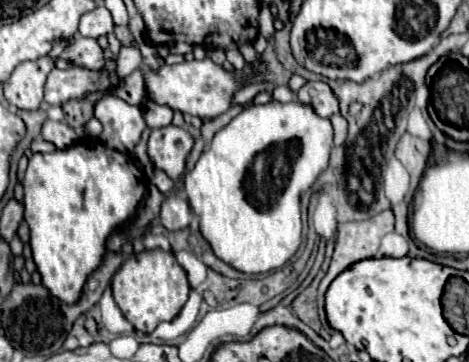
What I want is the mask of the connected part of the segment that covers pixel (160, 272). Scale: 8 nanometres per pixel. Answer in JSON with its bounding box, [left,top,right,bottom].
[112,250,190,334]

